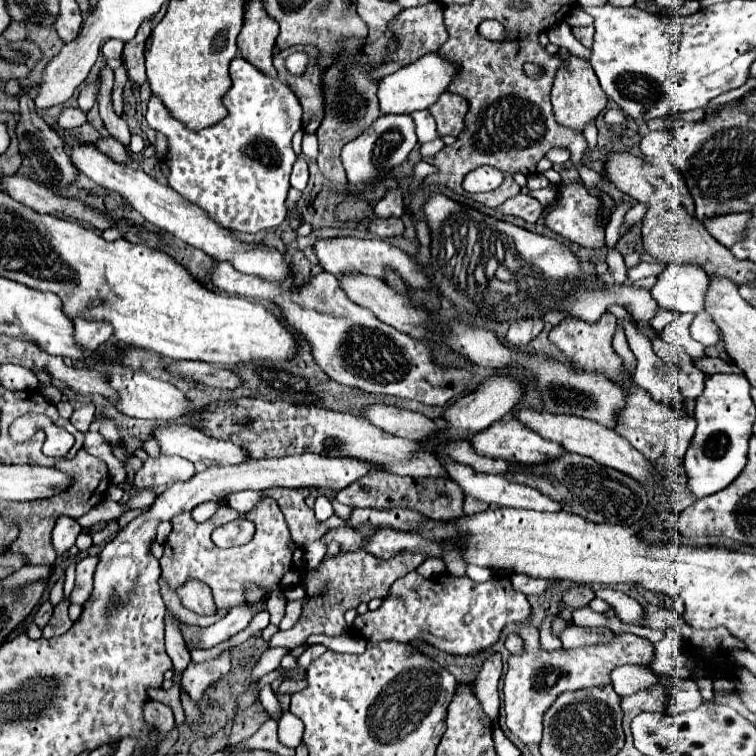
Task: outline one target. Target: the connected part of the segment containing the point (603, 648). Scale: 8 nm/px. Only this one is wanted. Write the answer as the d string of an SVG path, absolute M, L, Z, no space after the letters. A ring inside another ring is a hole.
M531 622L523 624L517 630L517 634L523 638L525 652L509 656L503 692L505 692L507 726L527 746L541 742L543 714L557 700L557 696L561 696L563 692L575 692L581 688L611 684L609 674L617 666L623 666L623 664L649 666L655 660L653 642L635 634L617 634L609 644L601 644L601 646L581 646L573 650L561 648L551 652L541 650L539 630Z

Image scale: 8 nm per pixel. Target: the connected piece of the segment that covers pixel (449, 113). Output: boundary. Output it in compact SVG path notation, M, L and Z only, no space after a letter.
M445 92L429 108L429 112L433 114L437 122L439 136L457 136L463 128L463 116L467 112L467 102L457 94Z

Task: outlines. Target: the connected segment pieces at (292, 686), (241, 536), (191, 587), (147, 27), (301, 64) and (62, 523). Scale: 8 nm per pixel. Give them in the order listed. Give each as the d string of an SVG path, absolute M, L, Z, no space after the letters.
M305 678L299 682L294 682L291 679L287 679L279 686L277 692L293 694L304 690L306 687L307 680Z
M237 518L225 526L219 526L213 530L213 542L219 548L231 548L247 544L255 534L255 524L251 520Z
M187 580L183 586L177 588L177 596L181 598L181 604L197 614L215 614L215 602L209 592L209 586L199 580Z
M153 18L145 20L137 32L137 36L129 42L125 42L123 48L123 66L127 70L127 76L133 84L143 86L145 78L145 60L143 60L143 50L145 50L145 42L149 38L149 34L153 32Z
M293 52L287 60L285 60L285 68L291 72L291 76L301 76L307 68L309 56L305 52Z
M61 516L53 530L53 546L57 554L63 554L65 550L69 550L75 544L75 538L79 536L79 532L81 532L81 526L75 518Z

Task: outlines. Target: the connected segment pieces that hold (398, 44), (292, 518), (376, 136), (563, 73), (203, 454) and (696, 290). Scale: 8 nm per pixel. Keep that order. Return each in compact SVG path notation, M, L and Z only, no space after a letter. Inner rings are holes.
M429 2L425 6L415 6L415 8L405 8L401 10L391 22L389 22L389 30L395 36L395 50L393 54L377 68L371 68L369 78L371 80L379 80L385 74L391 74L407 64L411 64L413 60L425 56L425 52L437 52L439 46L444 44L449 35L444 25L443 4L441 2Z
M273 488L273 498L277 500L285 516L285 522L289 526L291 538L299 548L305 548L307 544L319 540L327 530L345 524L337 516L331 516L327 522L317 524L317 520L313 520L313 510L305 504L307 494L309 494L307 488L301 488L301 490Z
M409 114L379 116L367 130L363 130L355 140L347 142L341 152L341 162L351 184L369 184L383 178L391 168L399 166L417 144L415 122Z
M571 56L557 70L557 76L555 76L555 82L553 82L553 90L551 90L551 102L553 102L555 120L561 126L567 126L567 128L571 128L575 132L583 132L583 128L589 122L593 122L605 110L607 96L601 90L599 80L597 80L591 64L585 62L585 60L575 58L575 56Z
M165 426L155 432L155 440L161 446L163 454L175 454L181 458L191 460L199 470L207 466L227 466L227 464L241 464L249 460L245 448L229 442L217 440L203 432L197 432L189 426Z
M673 262L651 288L651 296L663 308L697 314L703 310L707 294L707 274L695 262Z

